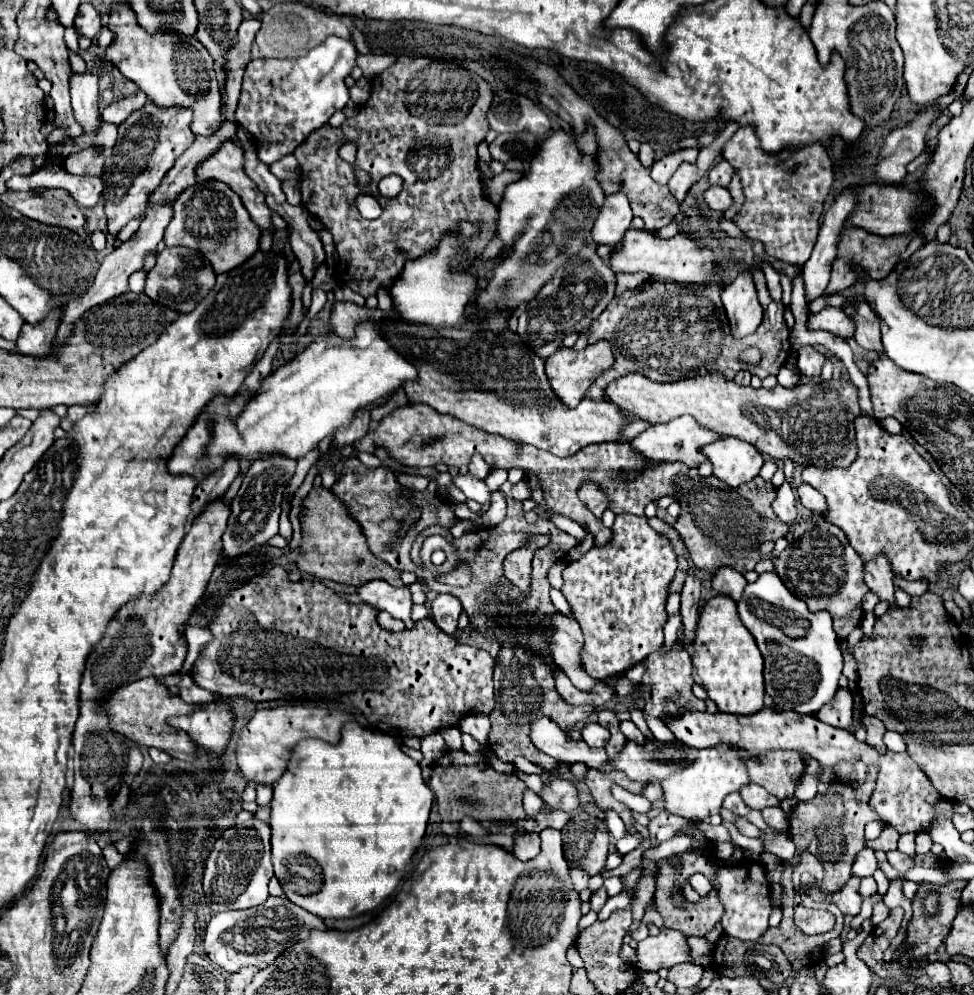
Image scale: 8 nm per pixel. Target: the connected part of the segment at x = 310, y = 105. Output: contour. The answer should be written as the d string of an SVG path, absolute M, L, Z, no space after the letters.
M328 36L326 42L312 48L312 52L302 58L250 60L244 70L236 120L256 138L260 160L272 164L274 160L293 153L298 140L302 144L308 134L324 126L336 110L342 110L348 104L350 92L344 84L344 78L350 76L352 68L356 68L358 56L360 52L352 40Z

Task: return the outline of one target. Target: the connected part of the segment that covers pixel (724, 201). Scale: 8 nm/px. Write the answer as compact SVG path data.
M710 186L706 192L704 192L704 198L706 198L706 204L712 208L712 210L728 210L732 206L732 196L728 192L726 186Z

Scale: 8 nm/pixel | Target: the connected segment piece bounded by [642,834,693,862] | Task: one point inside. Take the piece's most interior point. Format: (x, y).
(677, 844)

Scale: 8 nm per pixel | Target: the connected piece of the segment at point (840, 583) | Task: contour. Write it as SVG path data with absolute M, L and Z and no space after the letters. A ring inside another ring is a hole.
M826 520L796 522L792 526L792 536L794 540L788 548L780 556L772 558L778 576L792 594L808 604L812 612L828 610L832 614L836 634L844 640L852 630L860 628L864 618L862 598L868 592L864 582L864 562L848 544L846 534Z

